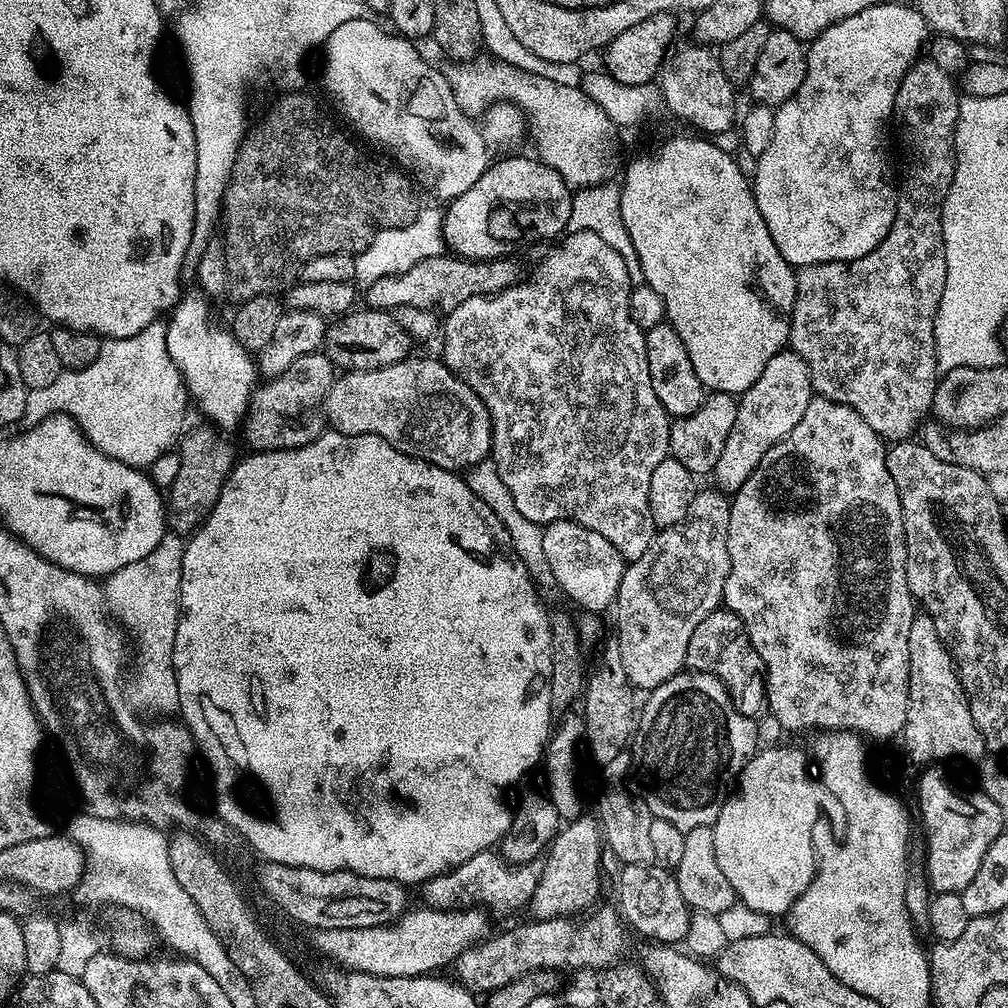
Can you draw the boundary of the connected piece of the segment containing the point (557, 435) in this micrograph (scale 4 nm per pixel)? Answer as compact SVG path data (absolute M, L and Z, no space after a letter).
M573 231L571 234L565 235L559 243L560 242L561 244L558 245L557 248L552 248L545 254L544 261L537 266L536 273L533 274L532 280L528 280L528 278L521 279L520 283L512 284L506 290L496 292L492 296L475 296L466 302L462 302L462 306L458 306L452 312L447 313L447 315L443 317L444 320L442 320L442 332L444 328L444 353L442 353L442 359L444 365L460 380L468 384L469 387L476 392L479 400L488 408L488 414L492 417L493 431L490 456L496 465L496 473L500 475L502 482L506 482L506 490L510 494L514 494L514 503L518 505L518 511L520 511L525 518L530 518L530 522L541 526L554 523L556 520L570 520L573 524L580 524L590 531L597 531L598 534L602 534L602 537L612 542L614 547L620 551L625 561L641 560L643 556L649 555L654 539L654 525L652 523L652 515L650 514L650 506L648 505L650 502L650 477L654 475L654 470L658 470L658 462L669 459L668 430L670 427L670 417L662 406L662 402L658 402L658 394L654 394L654 382L650 382L650 366L646 362L646 342L644 341L645 329L636 325L634 318L631 317L629 293L632 291L634 285L628 278L626 262L623 261L621 254L618 254L618 251L614 250L614 247L607 245L598 234L592 232Z

